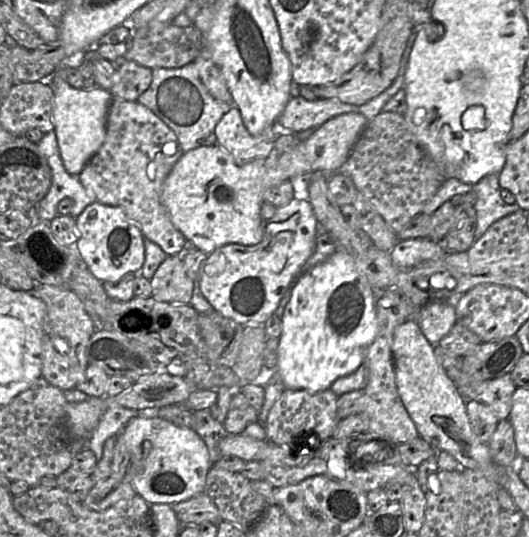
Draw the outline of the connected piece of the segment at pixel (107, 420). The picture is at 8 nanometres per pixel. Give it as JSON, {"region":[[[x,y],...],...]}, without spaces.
{"region":[[[121,406],[108,407],[90,434],[87,448],[94,453],[97,461],[101,460],[103,446],[108,438],[118,435],[134,417],[139,415],[144,417],[157,416],[156,410],[158,409],[133,410]]]}

